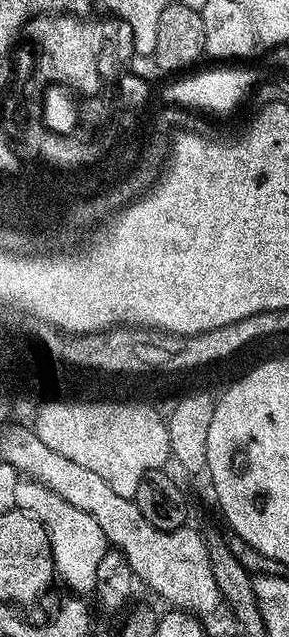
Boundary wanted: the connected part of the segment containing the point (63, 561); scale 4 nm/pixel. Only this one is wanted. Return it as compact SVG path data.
M25 477L19 478L16 485L16 508L17 510L26 512L33 519L40 520L44 525L44 529L48 533L50 552L54 558L54 569L57 578L59 580L63 579L74 590L71 592L93 592L96 585L96 569L100 566L100 557L104 557L104 553L108 550L108 544L104 533L100 529L100 525L96 525L96 521L92 521L92 517L88 517L88 513L80 513L80 509L76 509L76 505L68 505L68 501L56 497L56 493L52 493L52 489L48 489L44 485L35 483L33 479Z

